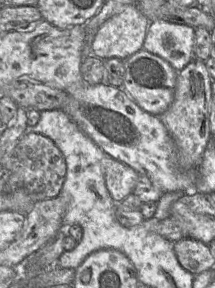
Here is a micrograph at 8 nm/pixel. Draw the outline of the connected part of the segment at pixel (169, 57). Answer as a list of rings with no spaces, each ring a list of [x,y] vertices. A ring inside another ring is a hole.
[[[161,19],[151,21],[143,49],[160,56],[179,72],[195,58],[195,29]]]

